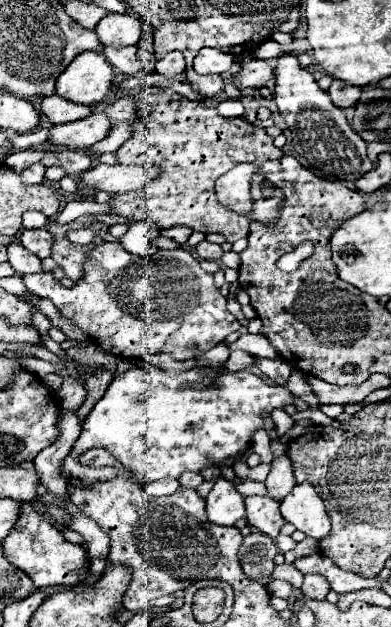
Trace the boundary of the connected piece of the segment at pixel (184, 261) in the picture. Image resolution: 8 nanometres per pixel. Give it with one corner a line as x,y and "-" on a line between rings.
104,242
96,246
84,262
84,276
72,286
64,288
50,272
22,276
24,286
38,298
48,298
68,320
76,322
92,342
114,352
118,358
148,358
156,352
170,352
174,360
186,360
190,348
210,350
222,342
230,332
242,324
228,312
226,296
214,286
214,276
198,266
198,260
184,248
162,250
162,258
138,258
122,248
120,242

